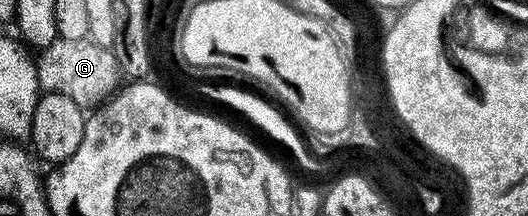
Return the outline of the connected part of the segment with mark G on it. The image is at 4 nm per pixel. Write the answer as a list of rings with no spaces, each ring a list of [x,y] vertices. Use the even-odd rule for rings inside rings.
[[[88,37],[80,41],[68,41],[67,39],[53,39],[50,44],[41,48],[37,56],[36,66],[38,69],[38,86],[46,93],[60,93],[64,97],[72,97],[76,105],[83,109],[97,109],[115,94],[123,86],[124,76],[122,67],[118,64],[118,58],[114,56],[113,50],[104,45],[96,45]]]

